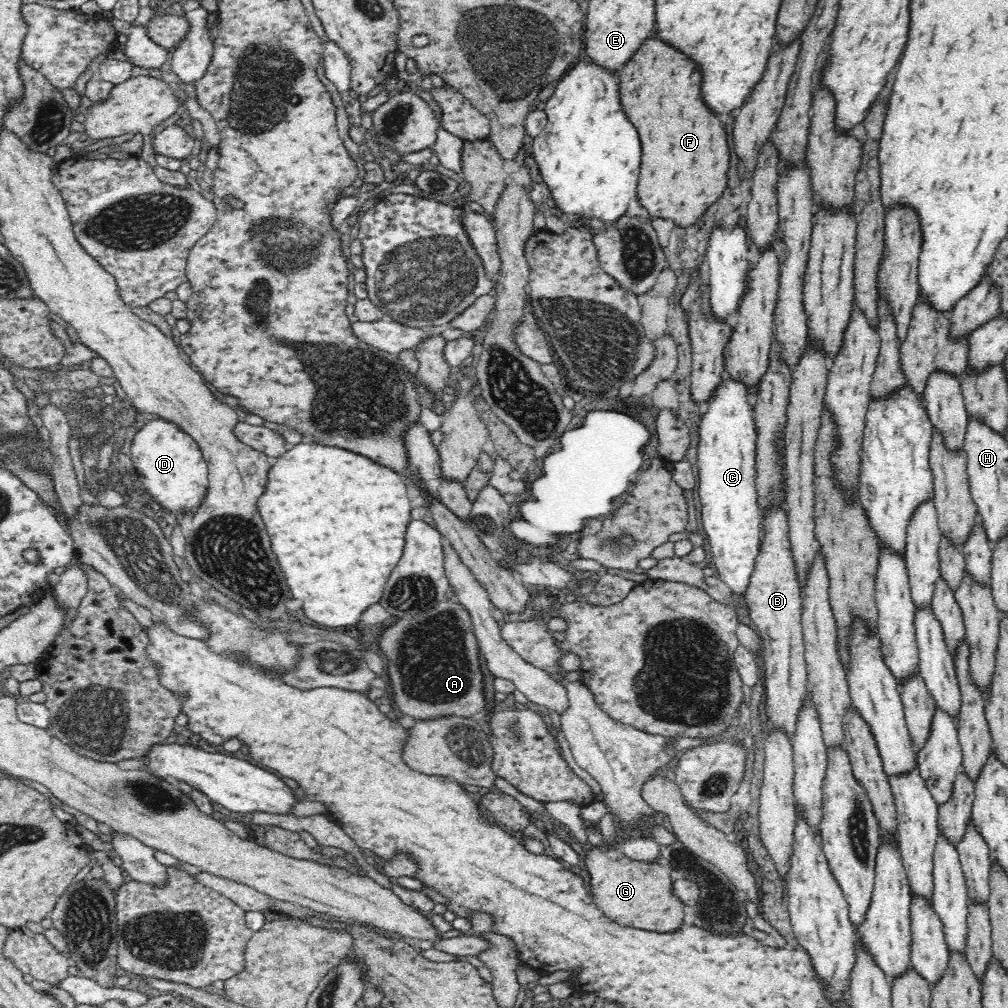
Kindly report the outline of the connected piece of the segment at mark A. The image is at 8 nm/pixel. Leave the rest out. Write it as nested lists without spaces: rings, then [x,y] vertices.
[[[446,602],[435,603],[433,609],[424,610],[412,618],[404,618],[396,622],[390,630],[384,632],[380,642],[390,670],[391,688],[395,708],[399,714],[411,716],[416,721],[430,722],[442,718],[471,719],[475,714],[483,712],[485,698],[483,697],[483,682],[478,657],[479,645],[476,636],[472,634],[472,624],[461,604]]]

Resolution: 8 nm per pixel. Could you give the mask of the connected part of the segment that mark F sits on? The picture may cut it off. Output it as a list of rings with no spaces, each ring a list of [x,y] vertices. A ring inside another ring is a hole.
[[[649,38],[643,44],[639,51],[633,56],[630,63],[618,72],[618,99],[620,99],[620,110],[626,117],[628,122],[632,122],[632,126],[638,130],[640,134],[640,144],[642,144],[642,166],[640,166],[640,182],[638,182],[638,202],[640,206],[650,214],[650,218],[664,218],[664,220],[672,220],[677,228],[688,230],[694,228],[696,224],[704,218],[704,212],[714,206],[724,190],[726,190],[728,182],[728,164],[730,164],[730,148],[726,139],[725,130],[722,130],[720,122],[716,120],[716,116],[708,116],[708,112],[704,112],[704,104],[700,104],[700,98],[696,96],[696,72],[692,72],[692,64],[688,64],[688,60],[684,60],[684,56],[676,56],[676,51],[670,47],[664,48],[664,44],[656,42],[656,39]]]

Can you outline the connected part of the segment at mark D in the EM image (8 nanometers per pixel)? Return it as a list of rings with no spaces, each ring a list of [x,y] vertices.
[[[158,418],[145,424],[136,434],[128,461],[136,471],[142,489],[164,510],[174,514],[196,514],[208,494],[209,471],[201,450],[192,437]]]

